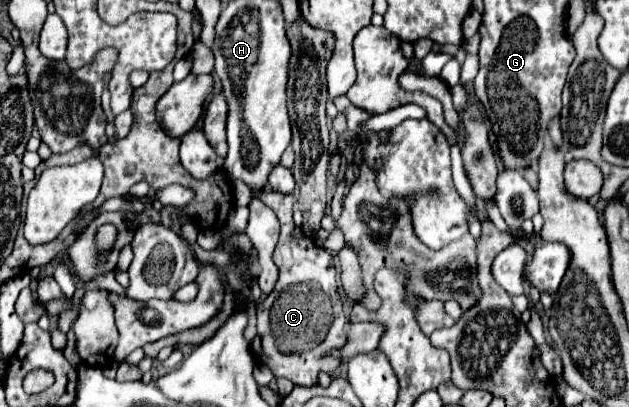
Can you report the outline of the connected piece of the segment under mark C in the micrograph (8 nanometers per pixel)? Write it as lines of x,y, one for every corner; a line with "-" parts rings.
263,189
259,191
259,199
275,211
281,223
281,233
273,251
279,281
273,293
257,305
257,339
261,343
261,355
257,361
267,365
275,377
287,377
295,385
315,385
319,371
331,373
341,365
341,361
321,355
329,349
343,347
347,341
335,261
327,249
319,249
315,239
305,237
303,229
295,225
295,191
291,195
279,195
279,191

